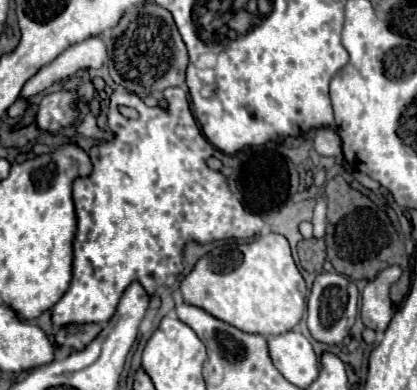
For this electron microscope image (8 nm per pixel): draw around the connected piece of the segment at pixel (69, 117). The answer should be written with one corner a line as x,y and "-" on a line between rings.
56,91
56,93
44,95
36,115
38,127
58,131
62,127
72,125
78,115
78,111
72,107
74,101
76,101
74,91

